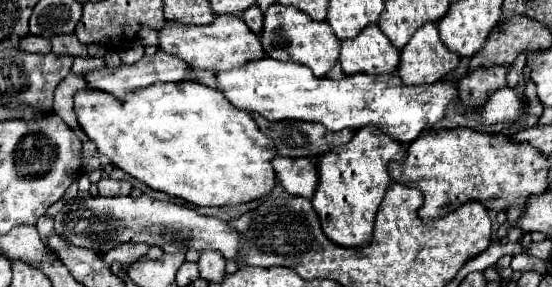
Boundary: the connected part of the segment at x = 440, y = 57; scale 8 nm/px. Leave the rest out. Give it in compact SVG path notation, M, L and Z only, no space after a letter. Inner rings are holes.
M424 23L414 35L412 39L404 45L404 49L400 51L400 63L398 63L398 77L408 83L408 85L422 85L422 83L434 83L444 79L452 69L458 67L460 55L450 51L438 37L438 29L436 23Z

